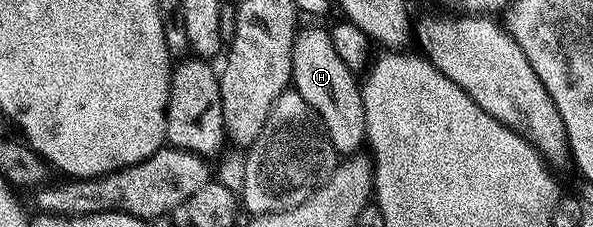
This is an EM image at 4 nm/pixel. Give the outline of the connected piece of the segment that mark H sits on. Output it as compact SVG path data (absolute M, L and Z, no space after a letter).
M312 23L309 29L301 28L296 34L292 48L290 85L298 95L302 95L302 99L306 99L306 103L310 103L310 107L315 111L324 127L324 134L330 139L332 148L336 150L337 154L351 155L357 152L366 141L366 111L360 94L361 82L354 70L346 67L346 63L342 63L342 59L338 59L338 54L334 52L334 43L330 43L328 29L324 27L319 29L316 25L319 24Z

